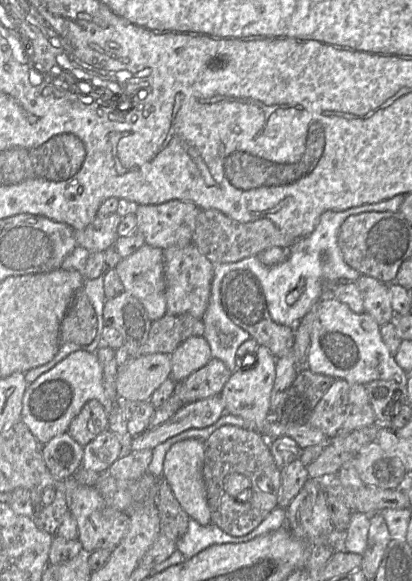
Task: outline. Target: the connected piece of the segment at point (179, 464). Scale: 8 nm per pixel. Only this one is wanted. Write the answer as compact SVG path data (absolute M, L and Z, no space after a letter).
M186 439L172 445L166 453L161 477L169 484L174 496L189 517L201 525L208 525L211 523L211 514L202 475L205 454L204 442L199 439Z

